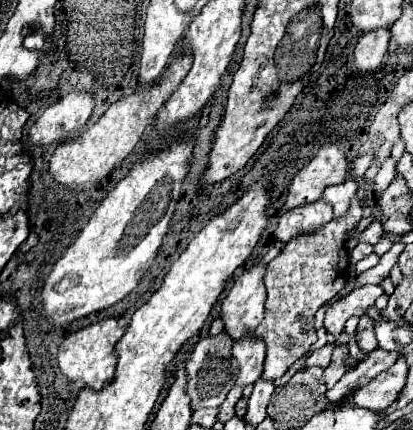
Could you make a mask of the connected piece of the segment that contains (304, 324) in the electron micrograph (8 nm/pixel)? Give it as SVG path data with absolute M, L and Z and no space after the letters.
M353 197L345 217L333 219L313 235L291 239L283 251L267 265L265 319L255 329L255 335L267 345L263 379L273 381L281 377L317 341L313 327L315 311L333 299L345 287L345 279L349 279L349 253L345 249L345 235L357 227L361 221L361 211L361 201Z

